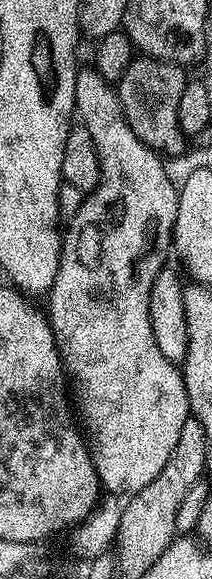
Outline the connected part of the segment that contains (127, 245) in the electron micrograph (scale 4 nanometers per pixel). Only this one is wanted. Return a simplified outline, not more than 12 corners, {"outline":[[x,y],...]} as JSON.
{"outline":[[79,68],[98,186],[48,300],[101,488],[152,483],[192,417],[148,303],[179,186]]}

